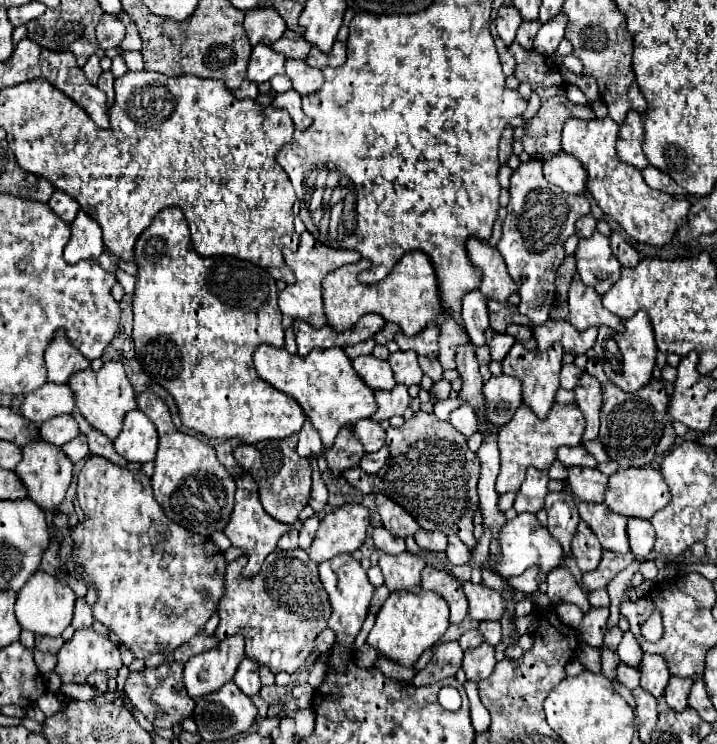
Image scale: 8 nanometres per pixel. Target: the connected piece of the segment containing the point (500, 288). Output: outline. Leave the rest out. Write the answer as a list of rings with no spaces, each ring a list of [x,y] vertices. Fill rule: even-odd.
[[[468,239],[466,247],[468,247],[470,261],[484,273],[480,291],[488,299],[508,301],[508,297],[518,291],[518,285],[508,275],[506,263],[504,263],[500,251],[484,241],[478,241],[478,239]]]

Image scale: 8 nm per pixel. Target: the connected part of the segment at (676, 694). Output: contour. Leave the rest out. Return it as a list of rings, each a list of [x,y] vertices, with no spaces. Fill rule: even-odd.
[[[670,677],[670,683],[664,691],[664,701],[668,703],[670,709],[674,711],[684,711],[688,707],[688,693],[690,693],[690,687],[692,687],[692,679],[676,679],[676,677]]]

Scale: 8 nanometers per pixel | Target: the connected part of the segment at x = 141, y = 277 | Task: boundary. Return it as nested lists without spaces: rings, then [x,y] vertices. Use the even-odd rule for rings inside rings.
[[[178,207],[162,209],[152,225],[134,245],[138,265],[134,309],[134,351],[142,369],[174,397],[184,427],[206,435],[208,439],[238,439],[258,443],[266,439],[286,439],[304,425],[300,405],[264,383],[254,369],[252,355],[258,343],[284,341],[282,313],[278,309],[278,289],[268,271],[240,261],[236,257],[200,257],[196,255],[184,213]]]

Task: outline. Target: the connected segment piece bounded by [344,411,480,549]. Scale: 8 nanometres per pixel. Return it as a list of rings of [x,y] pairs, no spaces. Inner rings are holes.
[[[418,411],[412,419],[408,419],[402,427],[390,427],[386,443],[390,447],[390,459],[384,465],[384,471],[380,475],[366,475],[360,467],[348,469],[344,473],[344,479],[356,487],[360,493],[382,493],[388,495],[394,503],[402,505],[426,531],[442,531],[446,535],[454,533],[458,535],[470,549],[476,547],[476,539],[472,537],[472,517],[478,509],[478,495],[476,495],[476,485],[480,477],[480,461],[478,457],[468,449],[466,439],[462,433],[458,433],[450,423],[438,421],[432,413]]]

